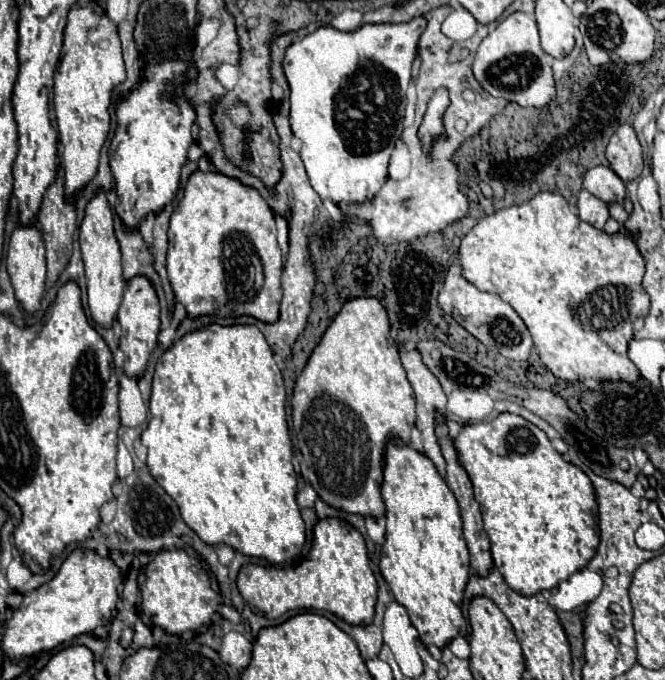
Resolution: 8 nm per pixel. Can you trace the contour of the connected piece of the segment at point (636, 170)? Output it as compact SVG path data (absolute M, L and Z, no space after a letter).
M622 124L608 142L606 160L610 168L624 180L630 182L642 172L642 148L636 132L630 124Z

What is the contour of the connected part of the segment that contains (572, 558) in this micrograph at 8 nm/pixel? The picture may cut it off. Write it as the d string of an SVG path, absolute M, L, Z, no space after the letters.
M504 412L504 414L498 414L494 420L490 422L476 422L476 424L466 424L462 428L462 432L456 436L454 440L454 446L458 450L458 456L460 456L460 462L462 466L466 468L470 480L472 480L472 486L474 486L474 498L476 502L480 504L482 508L482 518L484 518L484 530L488 532L490 536L490 542L492 542L492 558L494 558L494 566L500 570L500 574L504 576L504 580L508 582L508 586L516 592L520 592L522 596L534 596L542 590L554 590L560 582L564 582L566 578L570 578L572 574L576 574L578 570L582 570L590 560L592 556L596 554L598 550L598 502L596 502L596 490L590 482L590 478L574 464L566 462L550 444L548 436L538 428L534 426L532 422L524 420L522 416L518 414L510 414L510 412Z

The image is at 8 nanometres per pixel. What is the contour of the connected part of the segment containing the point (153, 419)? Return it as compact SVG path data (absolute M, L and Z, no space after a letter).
M208 324L200 330L188 332L178 342L174 342L156 362L154 378L152 378L152 398L150 398L150 422L146 430L142 432L142 444L148 448L148 468L150 474L156 478L160 486L178 502L180 514L184 522L206 542L206 544L218 544L226 542L234 550L246 554L246 556L258 556L266 558L268 562L282 564L292 560L302 552L302 546L306 542L304 534L304 522L300 518L300 510L296 504L296 472L292 466L292 440L288 432L286 422L286 392L282 382L282 372L274 360L274 354L264 338L264 334L256 328L256 324L234 324L234 326L220 326L220 324Z

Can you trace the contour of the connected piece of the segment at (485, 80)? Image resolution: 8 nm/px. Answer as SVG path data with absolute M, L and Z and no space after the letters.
M514 12L482 40L474 58L474 78L492 96L506 98L508 102L516 102L520 106L544 108L556 96L556 84L550 64L552 58L540 46L534 16Z

